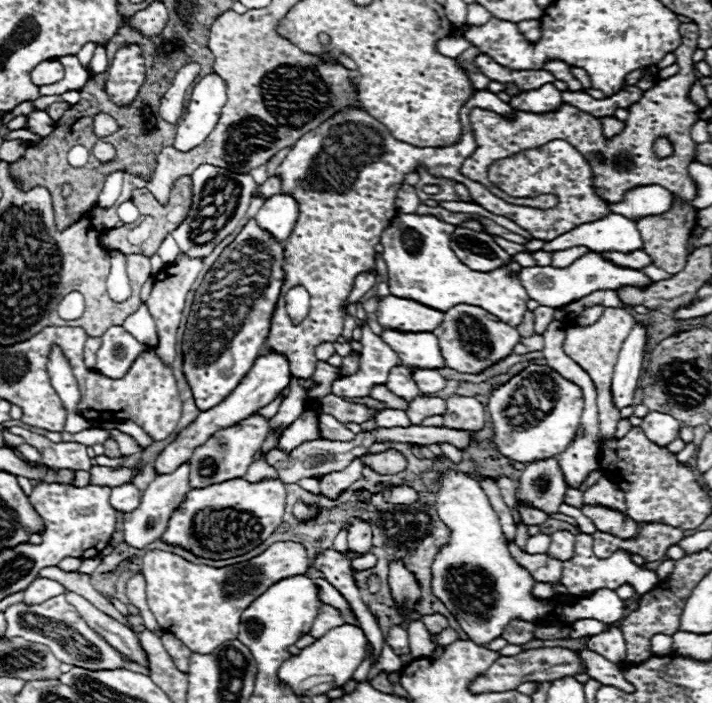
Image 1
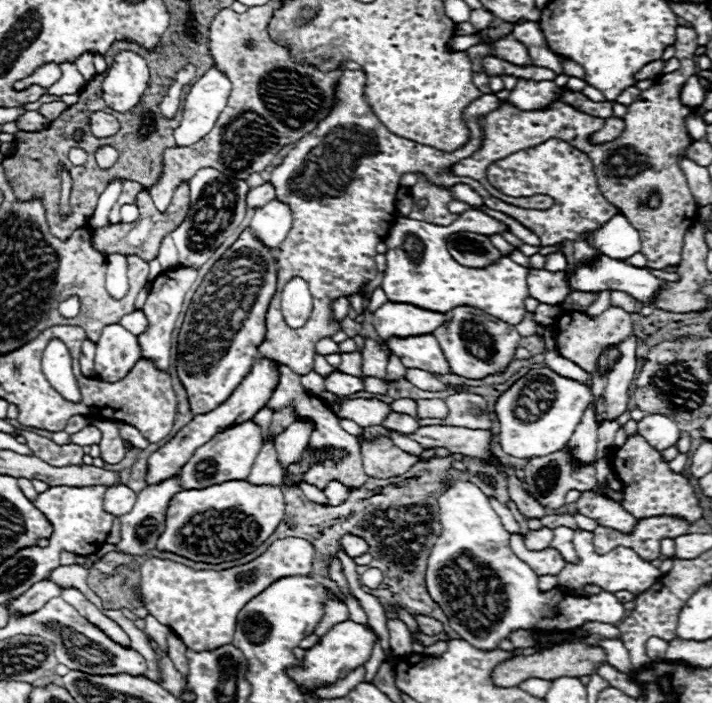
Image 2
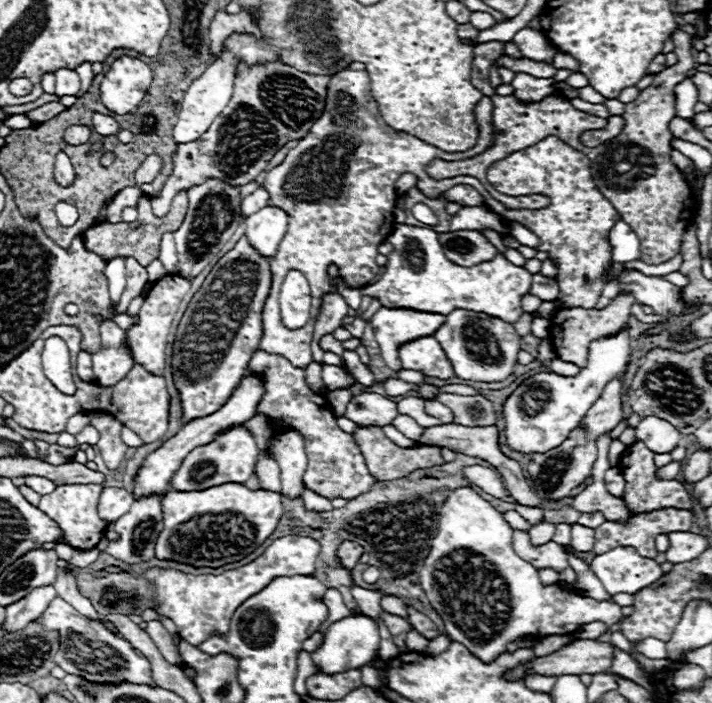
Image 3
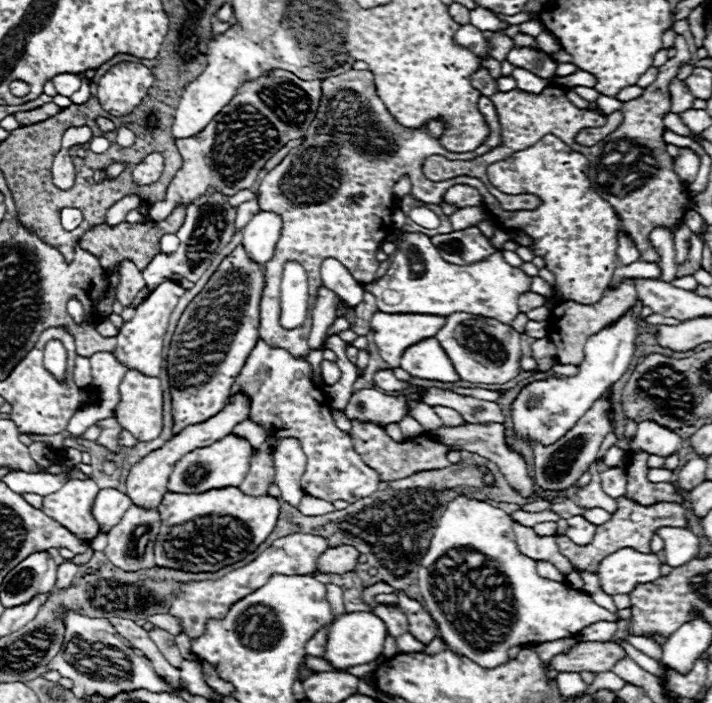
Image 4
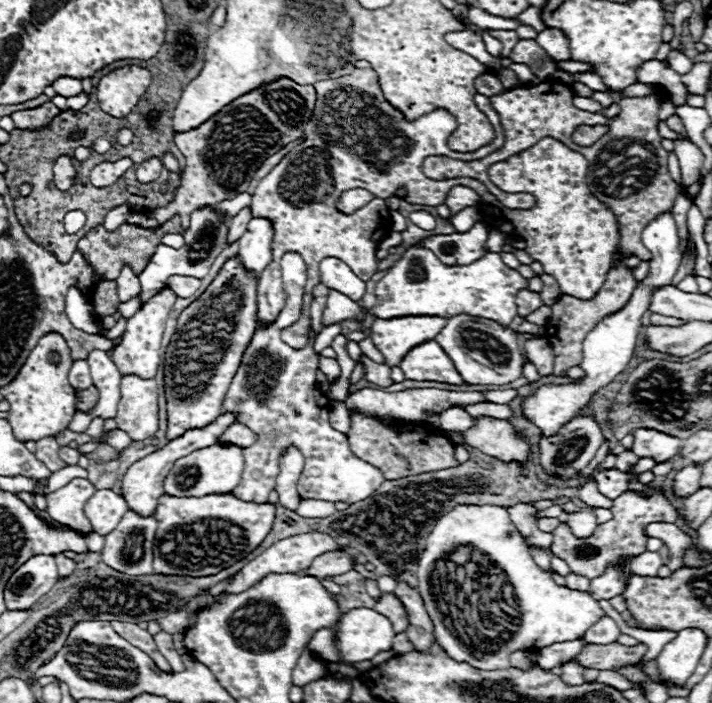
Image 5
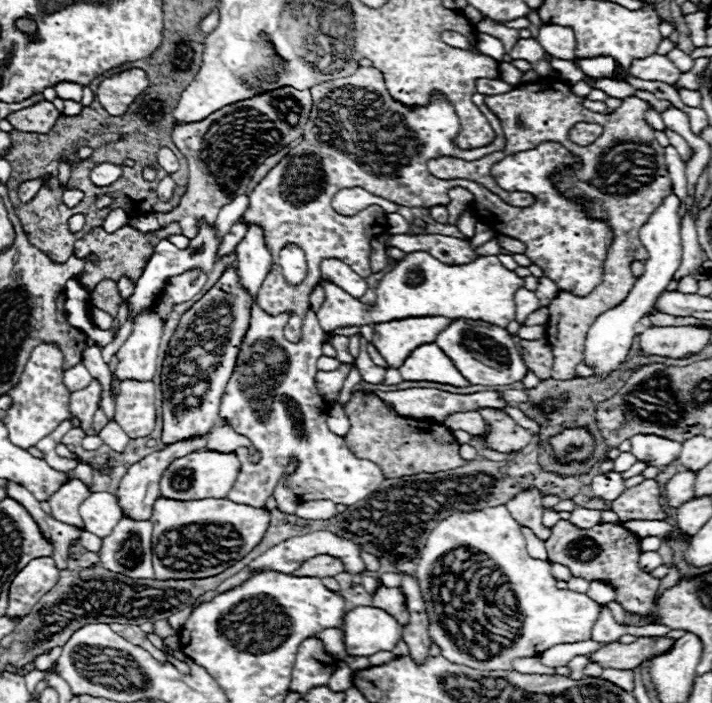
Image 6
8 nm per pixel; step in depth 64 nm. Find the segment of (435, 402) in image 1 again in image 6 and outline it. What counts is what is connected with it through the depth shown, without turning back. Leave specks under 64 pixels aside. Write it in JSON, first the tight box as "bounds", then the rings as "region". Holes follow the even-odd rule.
{"bounds":[444,412,492,436],"region":[[[456,412],[448,416],[448,420],[444,420],[444,426],[448,426],[450,430],[464,430],[474,436],[482,436],[492,430],[490,424],[484,422],[480,412]]]}

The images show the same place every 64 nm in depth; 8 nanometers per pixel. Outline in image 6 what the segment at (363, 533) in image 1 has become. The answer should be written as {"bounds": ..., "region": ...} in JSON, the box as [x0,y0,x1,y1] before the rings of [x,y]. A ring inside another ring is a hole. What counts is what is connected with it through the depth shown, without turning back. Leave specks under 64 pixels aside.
{"bounds":[292,554,344,578],"region":[[[320,554],[320,556],[314,556],[314,558],[306,560],[292,574],[294,576],[318,576],[318,578],[324,578],[324,576],[336,576],[340,572],[344,572],[344,566],[342,566],[342,562],[338,558],[330,558],[326,554]]]}

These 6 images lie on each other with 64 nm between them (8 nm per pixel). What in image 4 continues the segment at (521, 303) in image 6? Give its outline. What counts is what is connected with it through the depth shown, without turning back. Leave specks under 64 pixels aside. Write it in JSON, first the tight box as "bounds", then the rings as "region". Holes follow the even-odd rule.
{"bounds":[520,292,544,314],"region":[[[524,292],[524,294],[520,296],[520,310],[522,310],[524,314],[530,312],[530,310],[534,310],[534,308],[540,308],[540,306],[544,306],[544,298],[540,298],[538,294]]]}

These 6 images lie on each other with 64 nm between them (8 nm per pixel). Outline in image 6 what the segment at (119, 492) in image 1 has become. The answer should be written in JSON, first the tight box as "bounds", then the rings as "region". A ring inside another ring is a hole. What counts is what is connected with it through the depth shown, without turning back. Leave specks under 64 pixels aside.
{"bounds":[80,492,122,538],"region":[[[94,492],[80,504],[80,516],[84,520],[84,530],[104,538],[112,532],[116,522],[122,518],[118,500],[108,492]]]}

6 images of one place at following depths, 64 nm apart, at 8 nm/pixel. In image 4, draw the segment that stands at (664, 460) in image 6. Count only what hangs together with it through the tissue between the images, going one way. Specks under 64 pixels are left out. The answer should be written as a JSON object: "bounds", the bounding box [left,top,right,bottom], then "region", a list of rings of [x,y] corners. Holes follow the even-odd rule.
{"bounds":[630,422,682,458],"region":[[[640,422],[636,436],[630,444],[630,450],[668,458],[680,448],[680,444],[682,444],[682,438],[678,434],[672,434],[672,430],[664,430],[654,422]]]}

